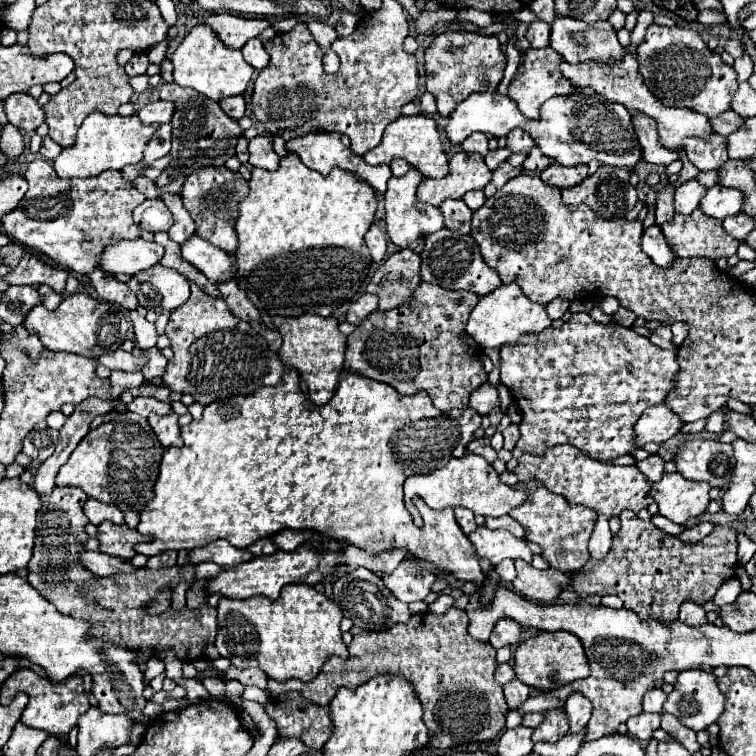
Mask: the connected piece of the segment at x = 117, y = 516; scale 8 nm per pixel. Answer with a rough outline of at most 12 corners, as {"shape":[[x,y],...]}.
{"shape":[[92,500],[84,504],[84,514],[94,526],[110,520],[124,524],[124,515],[112,504]]}

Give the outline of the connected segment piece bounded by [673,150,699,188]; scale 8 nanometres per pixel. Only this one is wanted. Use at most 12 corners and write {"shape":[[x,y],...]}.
{"shape":[[679,150],[683,168],[678,173],[675,188],[692,178],[699,170],[688,159],[685,150]]}

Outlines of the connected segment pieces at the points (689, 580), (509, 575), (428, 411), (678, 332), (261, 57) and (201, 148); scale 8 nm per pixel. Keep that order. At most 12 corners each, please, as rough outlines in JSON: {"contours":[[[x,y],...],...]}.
{"contours":[[[624,510],[602,560],[570,584],[678,620],[734,576],[736,532],[690,544]],[[502,560],[494,568],[502,582],[516,576],[514,560]],[[346,374],[230,396],[166,448],[136,552],[314,530],[482,586],[402,484],[482,420]],[[676,322],[670,328],[679,347],[688,336],[689,327]],[[258,38],[244,48],[244,60],[262,70],[268,66],[268,54]],[[162,84],[174,102],[172,162],[160,196],[184,176],[224,166],[242,128],[192,88]]]}

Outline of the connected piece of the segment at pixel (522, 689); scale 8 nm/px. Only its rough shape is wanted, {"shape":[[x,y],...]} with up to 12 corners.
{"shape":[[518,678],[504,684],[508,708],[518,706],[530,694],[530,686]]}

